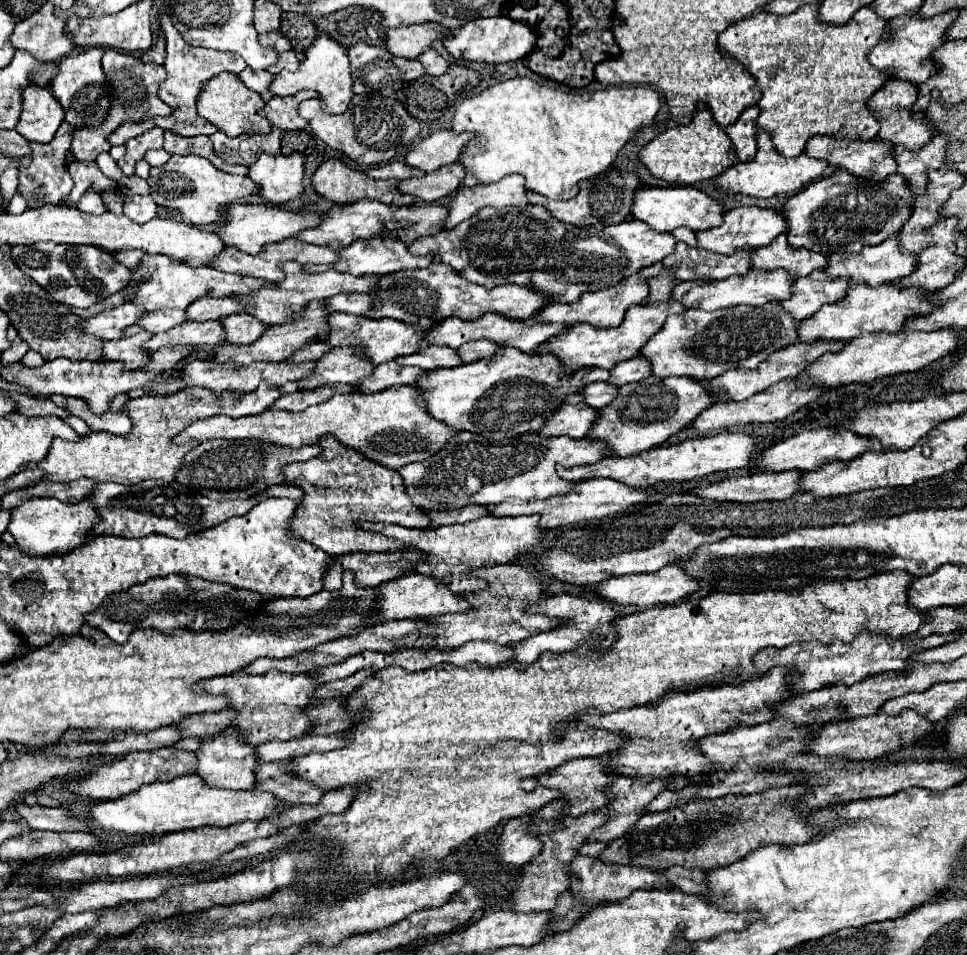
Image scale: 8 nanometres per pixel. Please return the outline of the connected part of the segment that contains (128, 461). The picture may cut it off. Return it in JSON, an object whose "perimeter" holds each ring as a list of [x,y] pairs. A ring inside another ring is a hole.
{"perimeter":[[[259,384],[257,392],[247,392],[245,396],[235,398],[233,392],[225,392],[225,396],[213,396],[207,388],[185,388],[181,392],[175,392],[173,396],[143,396],[129,400],[129,418],[133,420],[133,430],[125,436],[111,434],[111,432],[91,432],[83,436],[79,442],[65,442],[61,438],[55,438],[49,450],[49,456],[39,464],[27,464],[23,468],[41,468],[49,480],[53,482],[73,482],[79,478],[93,478],[97,482],[119,482],[119,484],[139,484],[141,480],[163,480],[173,482],[177,468],[181,468],[183,458],[189,450],[193,450],[197,440],[189,440],[185,444],[175,444],[173,438],[183,432],[189,424],[217,416],[227,414],[231,418],[241,416],[253,416],[261,414],[267,408],[273,406],[277,398],[281,398],[283,392],[273,386]]]}

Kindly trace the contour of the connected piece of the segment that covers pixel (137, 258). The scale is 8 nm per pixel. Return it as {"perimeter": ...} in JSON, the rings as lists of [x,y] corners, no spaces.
{"perimeter":[[[127,250],[127,252],[117,252],[115,254],[115,258],[121,262],[121,264],[125,264],[129,270],[133,270],[133,268],[137,268],[137,264],[141,264],[141,258],[145,256],[145,252],[141,252],[141,250]]]}

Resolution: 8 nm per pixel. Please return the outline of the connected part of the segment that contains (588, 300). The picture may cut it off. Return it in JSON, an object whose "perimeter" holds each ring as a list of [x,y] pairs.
{"perimeter":[[[633,274],[625,280],[621,280],[619,284],[605,288],[605,290],[597,290],[597,292],[585,292],[577,302],[573,304],[549,304],[547,308],[543,308],[541,312],[537,312],[537,316],[529,318],[527,322],[559,322],[559,324],[581,324],[587,322],[591,326],[601,326],[601,328],[609,328],[609,326],[619,326],[625,318],[625,312],[631,304],[639,304],[649,296],[649,284],[647,280],[641,280],[639,274]]]}

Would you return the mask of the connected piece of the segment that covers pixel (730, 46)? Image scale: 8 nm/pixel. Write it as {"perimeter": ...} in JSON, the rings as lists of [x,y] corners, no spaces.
{"perimeter":[[[805,4],[797,12],[779,16],[773,12],[759,10],[749,18],[737,20],[725,28],[719,36],[719,46],[733,58],[743,62],[749,72],[757,78],[759,90],[763,92],[759,100],[761,116],[757,126],[767,130],[779,154],[791,158],[805,150],[805,144],[815,134],[835,134],[849,140],[871,140],[881,128],[881,118],[867,106],[869,98],[889,80],[891,70],[877,70],[869,64],[869,52],[881,42],[881,36],[889,36],[889,24],[873,12],[873,6],[865,6],[855,12],[847,24],[821,24],[817,18],[817,8],[821,4]]]}

